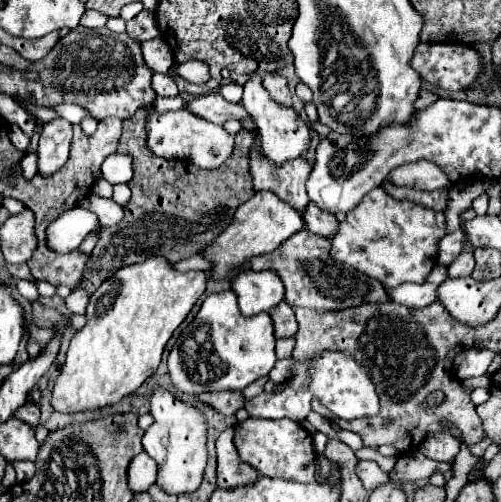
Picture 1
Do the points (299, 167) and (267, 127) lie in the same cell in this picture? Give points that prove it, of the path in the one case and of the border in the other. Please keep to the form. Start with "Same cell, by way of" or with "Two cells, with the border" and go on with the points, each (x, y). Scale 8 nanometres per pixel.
Two cells, with the border (256, 136), (260, 139), (261, 153), (268, 157), (273, 165), (281, 166), (284, 165), (284, 162), (292, 161), (294, 158), (305, 157)

